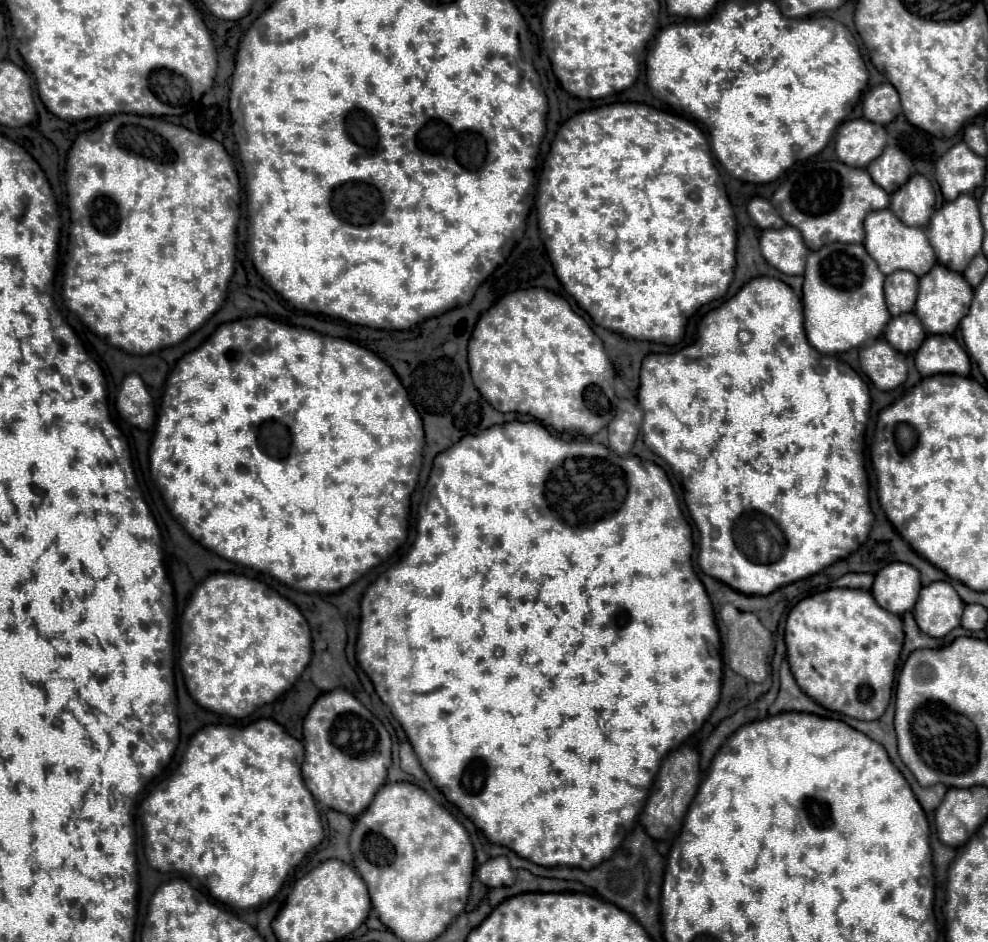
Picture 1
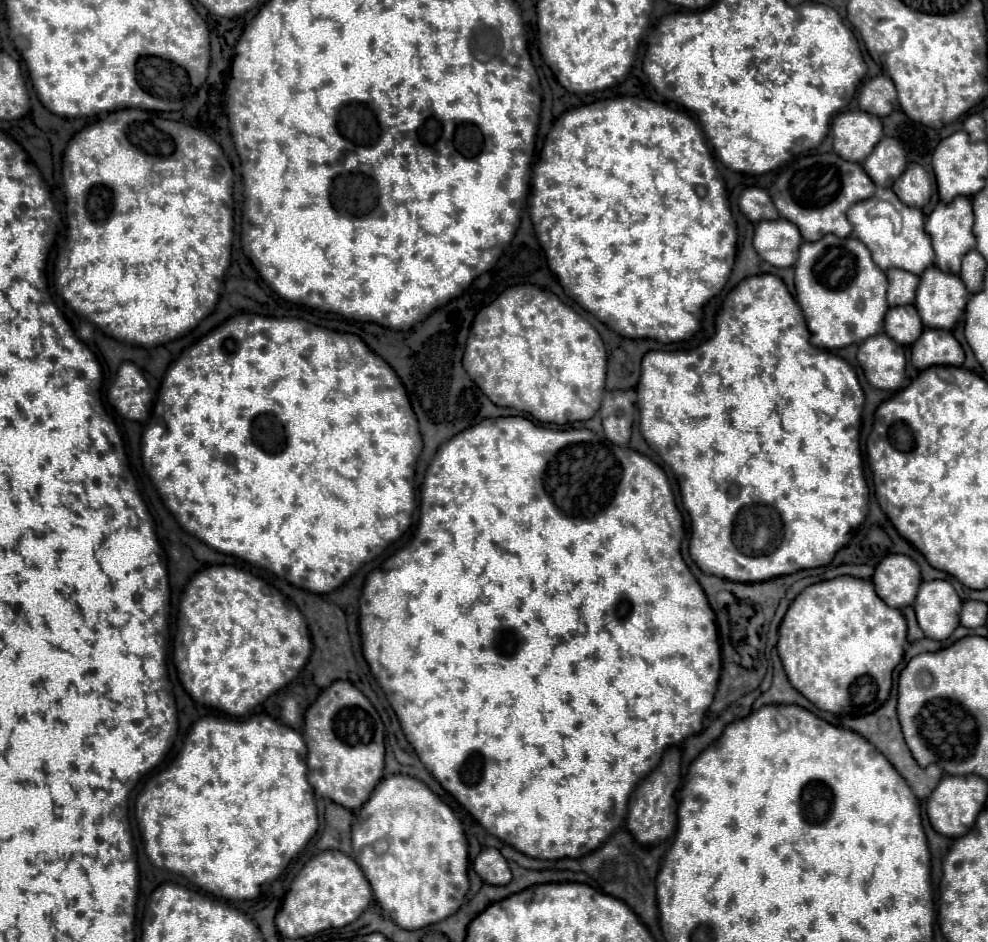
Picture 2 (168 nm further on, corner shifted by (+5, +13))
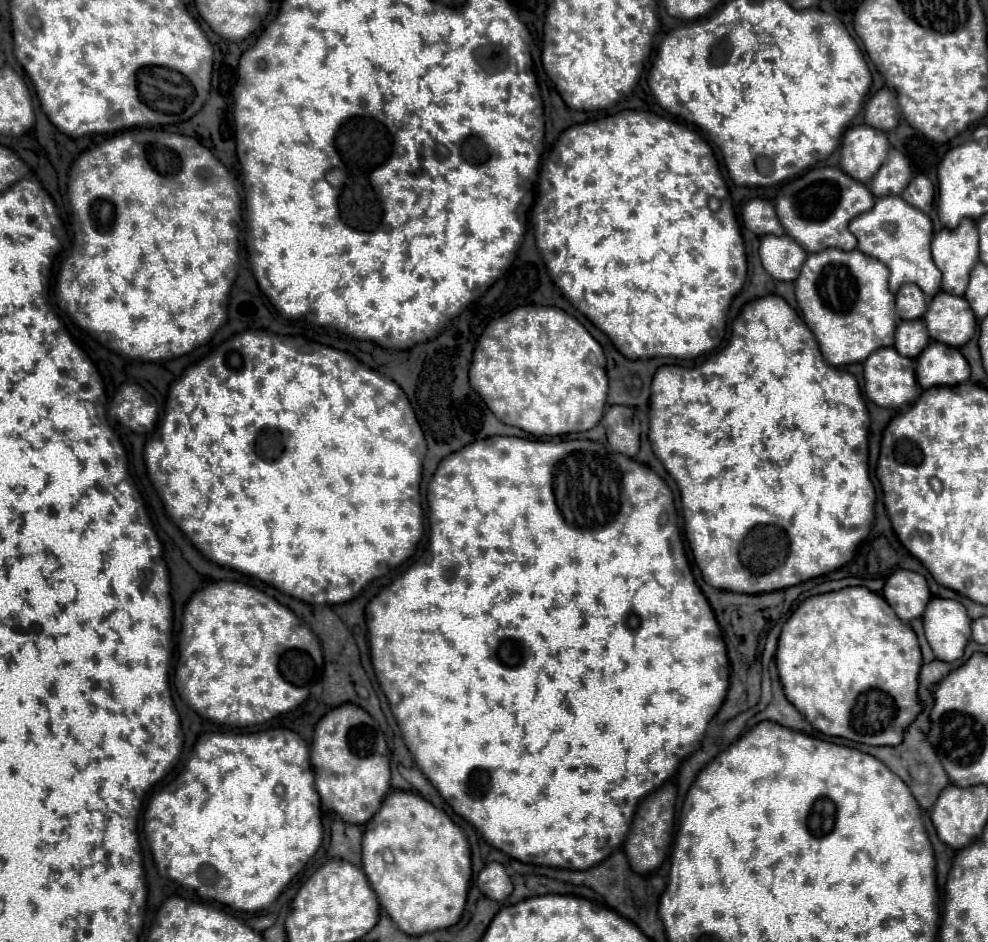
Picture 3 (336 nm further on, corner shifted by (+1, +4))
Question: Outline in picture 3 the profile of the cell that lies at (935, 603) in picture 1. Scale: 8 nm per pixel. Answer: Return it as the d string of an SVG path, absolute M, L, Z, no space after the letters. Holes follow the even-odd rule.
M933 597L923 613L925 637L941 661L957 661L971 637L971 619L955 599Z

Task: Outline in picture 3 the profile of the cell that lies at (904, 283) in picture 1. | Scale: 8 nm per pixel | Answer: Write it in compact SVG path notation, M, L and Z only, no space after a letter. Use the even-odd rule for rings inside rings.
M903 285L897 293L897 317L899 319L921 319L927 307L927 299L917 285Z

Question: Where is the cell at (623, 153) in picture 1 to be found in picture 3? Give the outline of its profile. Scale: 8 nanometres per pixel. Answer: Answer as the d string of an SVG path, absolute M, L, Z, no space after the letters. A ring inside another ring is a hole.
M625 109L561 133L539 173L539 197L531 223L559 291L605 331L625 357L693 359L721 343L729 303L747 277L743 237L725 199L727 187L715 155L697 131L651 111ZM713 195L721 201L719 211L707 207Z

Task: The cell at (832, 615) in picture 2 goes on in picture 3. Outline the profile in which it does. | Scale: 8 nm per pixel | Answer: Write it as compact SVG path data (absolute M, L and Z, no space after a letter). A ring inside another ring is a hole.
M845 587L845 589L839 589L839 591L821 593L821 595L805 599L795 609L795 613L789 617L789 621L783 625L775 661L777 661L777 669L779 669L779 675L781 675L781 683L783 683L783 691L785 691L787 699L797 707L799 713L805 715L805 719L817 731L821 731L825 735L845 737L845 739L851 739L851 741L857 741L857 743L867 743L867 745L899 745L901 739L903 739L905 727L921 711L921 703L917 701L917 675L919 675L919 667L921 667L923 659L921 659L917 635L907 623L903 625L901 619L897 619L895 611L889 607L889 603L885 603L884 597L881 597L879 593L869 591L867 587Z

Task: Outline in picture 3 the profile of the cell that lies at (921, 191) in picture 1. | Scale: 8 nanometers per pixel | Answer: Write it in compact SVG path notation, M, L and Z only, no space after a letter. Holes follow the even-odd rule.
M925 175L913 177L913 181L911 181L911 183L907 185L907 189L901 193L901 197L903 197L909 205L913 205L913 207L917 207L917 209L921 209L921 211L925 211L925 213L931 211L933 195L935 195L933 183L931 183Z

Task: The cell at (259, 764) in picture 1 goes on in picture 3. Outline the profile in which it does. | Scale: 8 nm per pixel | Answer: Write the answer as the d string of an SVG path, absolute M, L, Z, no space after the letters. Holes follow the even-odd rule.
M283 727L277 729L265 729L257 733L203 733L195 743L191 759L185 767L185 771L171 781L167 787L163 787L159 793L155 793L145 809L143 815L143 829L157 865L157 871L161 877L173 879L185 889L195 891L203 899L211 899L215 903L229 905L231 909L239 911L257 912L267 909L283 891L283 887L305 867L305 863L315 855L323 841L323 827L321 827L321 803L319 795L313 785L313 773L309 763L309 747L305 741Z

